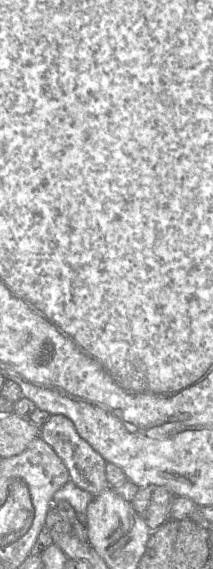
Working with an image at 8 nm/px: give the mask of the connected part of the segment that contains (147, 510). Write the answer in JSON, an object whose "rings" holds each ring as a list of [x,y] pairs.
{"rings":[[[149,485],[138,490],[131,504],[148,527],[155,531],[170,519],[174,497],[164,487]]]}

